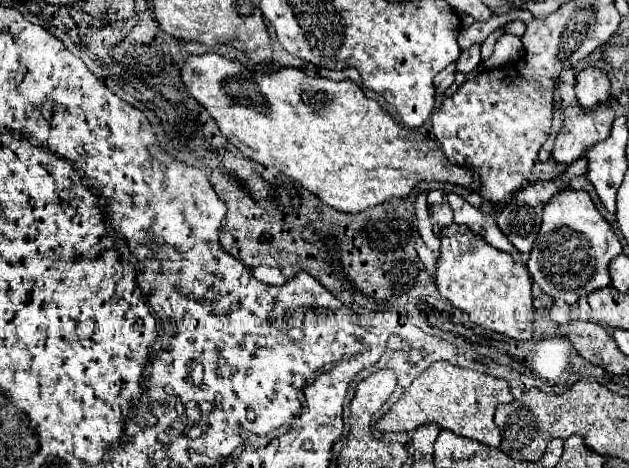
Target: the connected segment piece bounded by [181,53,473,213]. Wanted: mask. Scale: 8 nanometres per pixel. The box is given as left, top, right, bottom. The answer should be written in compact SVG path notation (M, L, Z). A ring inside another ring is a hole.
M217 53L191 55L181 71L181 79L189 93L217 121L221 133L237 143L245 157L283 171L337 211L357 213L393 197L403 199L411 195L421 181L441 181L461 187L469 187L473 181L471 169L451 163L435 139L397 123L377 101L367 99L361 87L349 79L337 83L319 75L307 75L293 67L261 75L247 71L237 61Z

